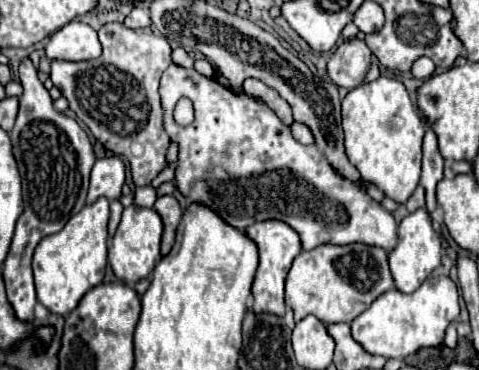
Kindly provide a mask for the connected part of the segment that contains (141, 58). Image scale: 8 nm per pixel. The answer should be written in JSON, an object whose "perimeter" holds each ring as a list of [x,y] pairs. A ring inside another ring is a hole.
{"perimeter":[[[107,23],[101,27],[101,45],[103,53],[91,61],[51,61],[51,81],[61,91],[61,95],[69,101],[69,109],[91,129],[97,141],[115,155],[123,155],[133,173],[133,183],[137,187],[151,185],[151,181],[165,169],[165,153],[169,147],[167,133],[163,131],[163,109],[159,103],[159,79],[161,73],[171,63],[171,45],[163,35],[155,35],[151,29],[127,29],[121,23]],[[131,147],[141,147],[139,155],[131,151]]]}

